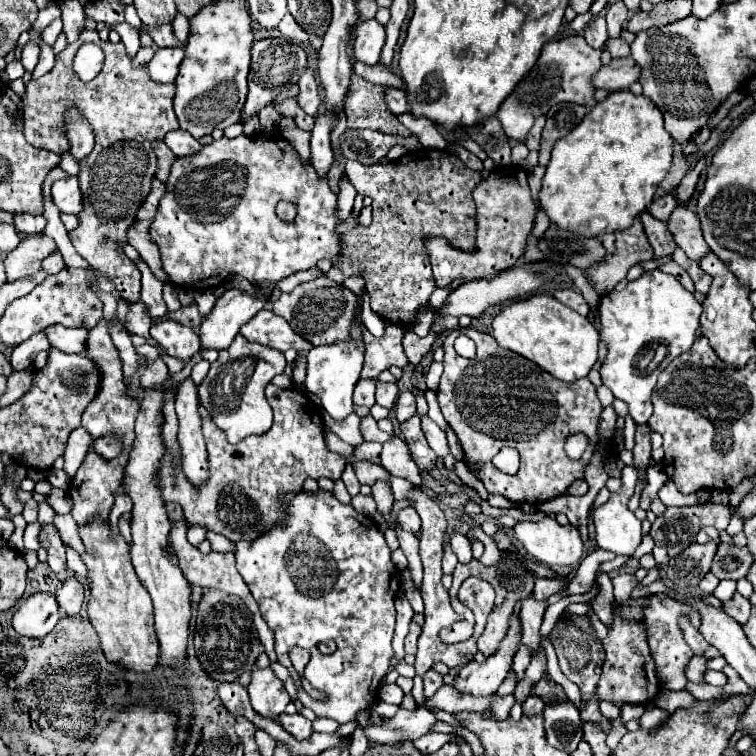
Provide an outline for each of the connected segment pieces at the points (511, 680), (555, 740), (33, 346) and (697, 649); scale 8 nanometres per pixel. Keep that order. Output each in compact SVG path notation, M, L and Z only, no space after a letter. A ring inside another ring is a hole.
M511 670L506 676L505 680L499 686L496 693L500 697L507 696L508 694L514 692L517 683L518 683L518 680L516 678L516 674L513 670Z
M552 700L550 704L546 704L544 726L548 744L568 754L576 750L578 742L584 736L580 712L570 700Z
M38 332L14 348L14 352L10 356L10 364L14 370L28 370L28 368L32 368L34 356L40 350L48 350L48 348L50 348L50 342L46 340L46 332Z
M682 618L682 620L680 620L680 626L682 626L682 632L684 632L686 644L692 648L692 652L694 652L696 656L700 656L706 648L710 648L710 644L708 644L708 642L702 638L702 634L690 624L688 618Z

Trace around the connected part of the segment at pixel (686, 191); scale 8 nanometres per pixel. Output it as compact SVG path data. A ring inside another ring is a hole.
M700 158L700 160L696 162L694 170L690 170L690 172L682 178L682 182L680 182L678 188L676 188L676 202L678 202L678 204L684 206L684 204L690 202L690 198L692 198L692 194L694 194L694 190L696 190L698 178L700 178L700 174L702 174L704 168L706 168L706 160Z

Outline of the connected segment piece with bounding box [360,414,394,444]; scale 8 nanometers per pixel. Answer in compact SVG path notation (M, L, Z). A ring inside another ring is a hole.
M370 414L362 418L362 422L360 422L360 434L362 434L362 438L368 440L368 442L382 442L382 444L394 436L394 434L382 432L382 430L376 426L376 420L374 420Z

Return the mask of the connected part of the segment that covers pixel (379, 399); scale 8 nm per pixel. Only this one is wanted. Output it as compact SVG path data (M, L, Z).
M378 382L376 386L376 404L380 404L382 408L392 408L396 398L398 398L398 386L394 382Z

